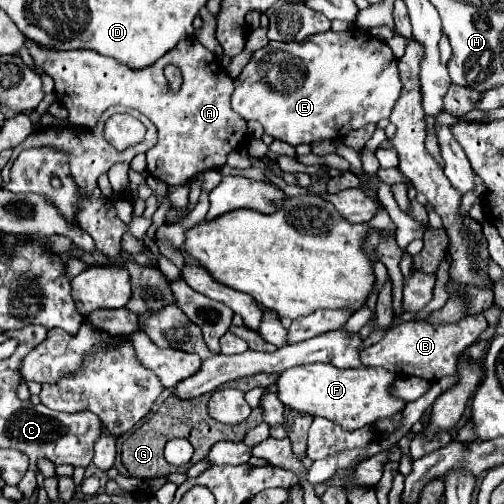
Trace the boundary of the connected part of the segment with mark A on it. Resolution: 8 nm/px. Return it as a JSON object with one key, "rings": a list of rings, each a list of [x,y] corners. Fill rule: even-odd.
{"rings":[[[194,37],[182,39],[172,51],[152,67],[130,71],[126,65],[96,51],[48,51],[26,41],[34,63],[56,83],[54,95],[68,111],[68,123],[94,127],[96,119],[110,105],[124,105],[146,115],[158,129],[158,143],[146,151],[148,173],[168,185],[184,185],[208,169],[222,169],[230,151],[246,143],[248,121],[230,107],[234,81],[226,71],[212,71],[216,57]],[[48,61],[48,67],[44,63]],[[176,65],[182,71],[180,91],[172,91],[164,77],[164,67]]]}

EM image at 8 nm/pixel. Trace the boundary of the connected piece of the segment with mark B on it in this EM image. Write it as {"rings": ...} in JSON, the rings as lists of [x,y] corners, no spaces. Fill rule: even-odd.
{"rings":[[[482,315],[466,317],[466,319],[460,319],[458,323],[440,323],[440,325],[434,325],[426,319],[408,321],[408,323],[392,327],[380,343],[362,349],[362,365],[402,369],[402,373],[406,375],[418,375],[432,383],[444,375],[454,373],[460,353],[478,339],[480,331],[484,331]]]}

